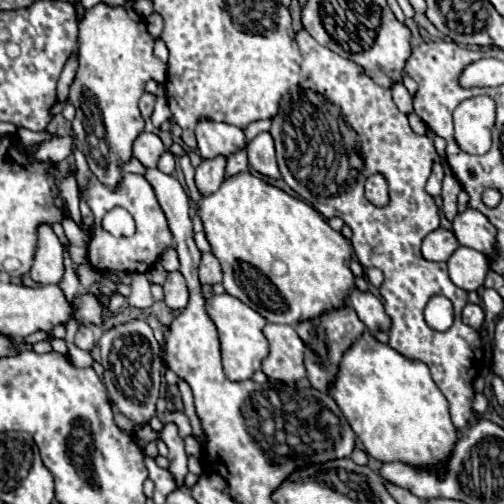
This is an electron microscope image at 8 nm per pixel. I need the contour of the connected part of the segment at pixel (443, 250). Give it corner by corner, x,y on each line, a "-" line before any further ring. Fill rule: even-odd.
436,229
428,233
422,241
422,257
428,261
446,261
456,247
458,247
458,241
454,233
446,229

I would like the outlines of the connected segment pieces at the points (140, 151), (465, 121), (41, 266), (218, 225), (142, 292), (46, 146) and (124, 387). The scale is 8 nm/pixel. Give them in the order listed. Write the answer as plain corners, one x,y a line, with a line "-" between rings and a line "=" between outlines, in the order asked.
140,133
134,141
134,157
144,167
156,167
158,157
164,153
164,143
154,133
=
488,95
472,97
456,107
454,135
466,153
484,155
492,147
492,127
496,123
496,103
=
40,223
36,231
38,231
38,245
36,245
30,277
42,285
58,283
60,277
64,275
62,243
48,223
=
244,171
224,179
216,193
202,195
196,211
202,219
212,255
220,261
224,273
222,285
226,293
250,305
270,323
294,325
346,303
346,295
354,287
354,275
350,271
350,243
342,237
342,233
334,231
328,221
308,203
270,185
258,173
=
132,275
132,283
130,283
130,297
128,297
128,303
132,307
150,307
154,303
152,299
152,293
150,293
150,283
144,275
=
54,137
54,139
42,141
36,145
32,157
40,163
46,163
46,161
58,163
72,153
72,141
74,141
72,137
=
128,321
106,331
98,347
102,351
102,367
104,367
104,385
108,389
108,397
134,425
148,425
156,415
156,401
160,395
162,381
162,359
160,359
160,343
156,341
152,327
146,321

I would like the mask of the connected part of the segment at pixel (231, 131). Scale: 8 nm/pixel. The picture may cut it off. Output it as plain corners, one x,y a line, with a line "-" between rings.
214,119
198,121
194,133
198,141
198,151
204,159
212,159
216,155
228,157
234,151
246,147
246,137
242,129
228,123
218,123

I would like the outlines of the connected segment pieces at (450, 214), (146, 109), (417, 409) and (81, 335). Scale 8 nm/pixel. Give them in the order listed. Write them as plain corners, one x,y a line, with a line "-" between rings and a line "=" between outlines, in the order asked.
448,171
446,177
444,177
444,185
442,185
442,211
446,215
448,221
452,221
458,213
458,207
456,207
456,195
460,193
460,183
458,179
=
144,93
142,97
140,97
140,113
142,113
142,117
144,119
150,119
150,115
152,115
152,109
154,109
154,95
152,93
=
368,333
358,337
356,343
344,351
338,367
338,375
330,385
332,399
342,409
356,437
362,441
364,451
378,461
404,461
416,467
442,467
456,443
456,429
450,421
448,401
430,377
430,369
416,361
400,355
390,345
376,341
=
80,323
76,337
74,337
74,345
80,349
86,349
86,351
90,351
94,347
94,333
88,323

